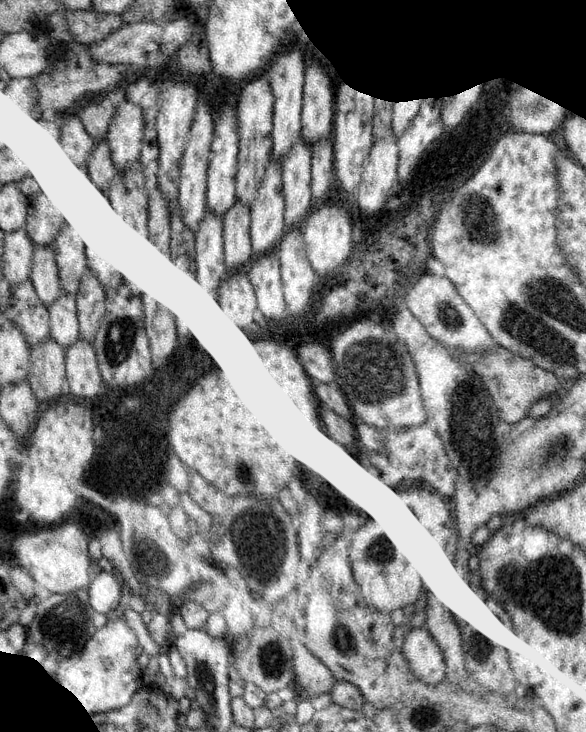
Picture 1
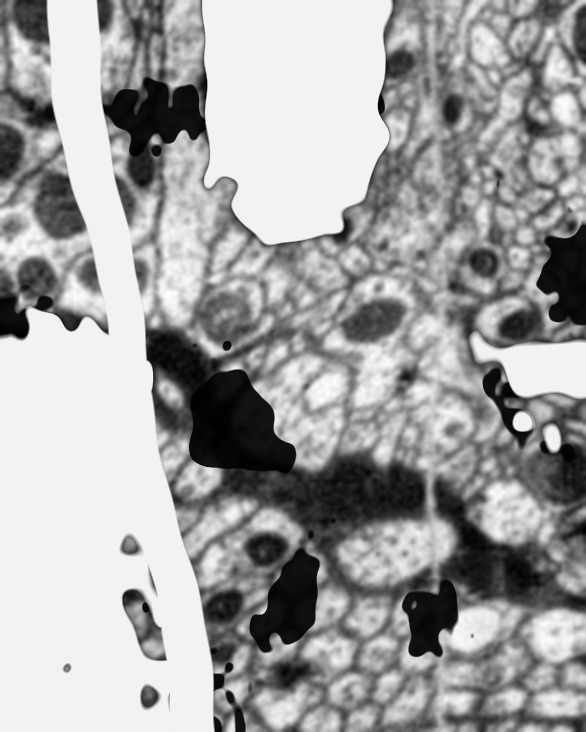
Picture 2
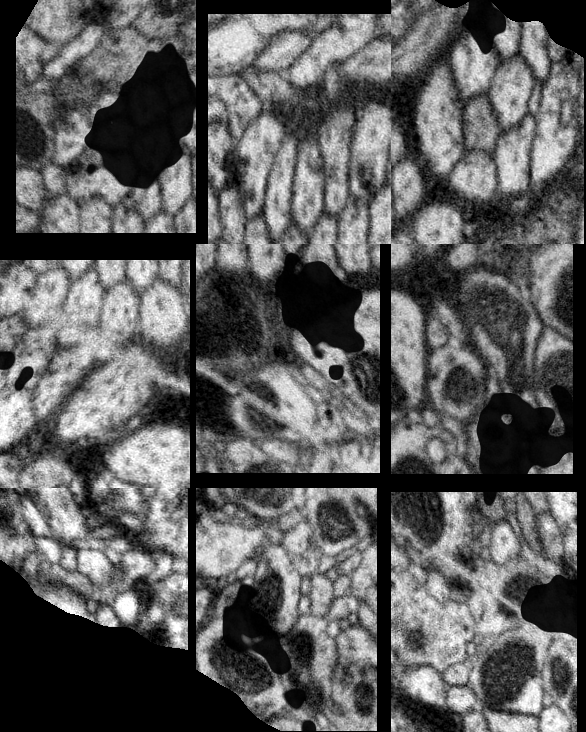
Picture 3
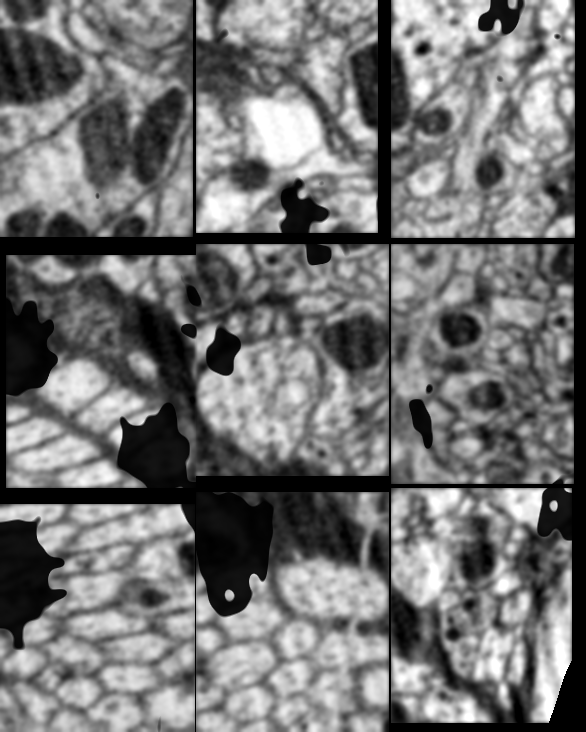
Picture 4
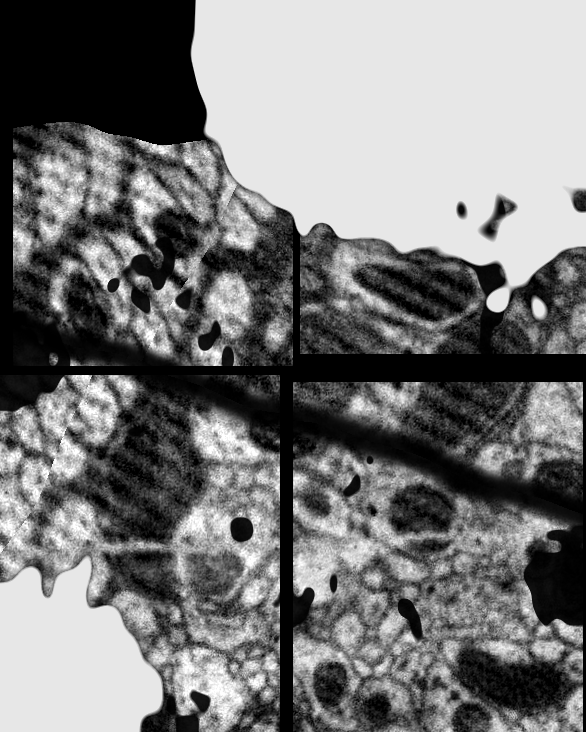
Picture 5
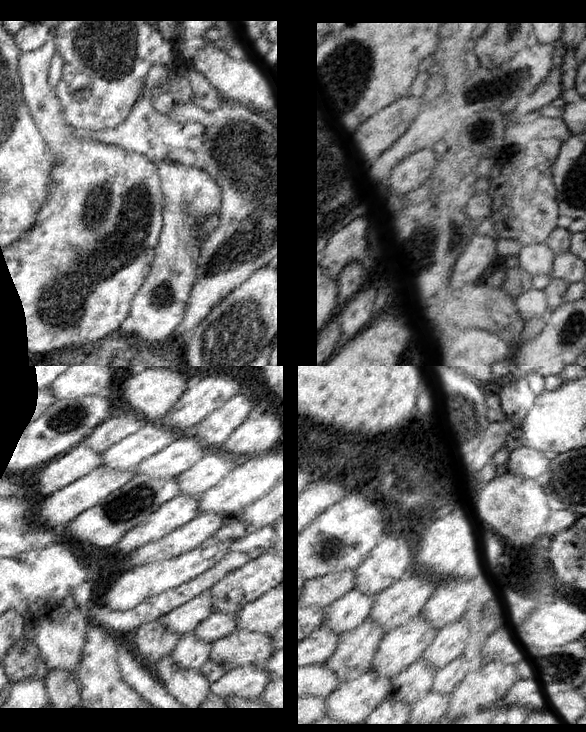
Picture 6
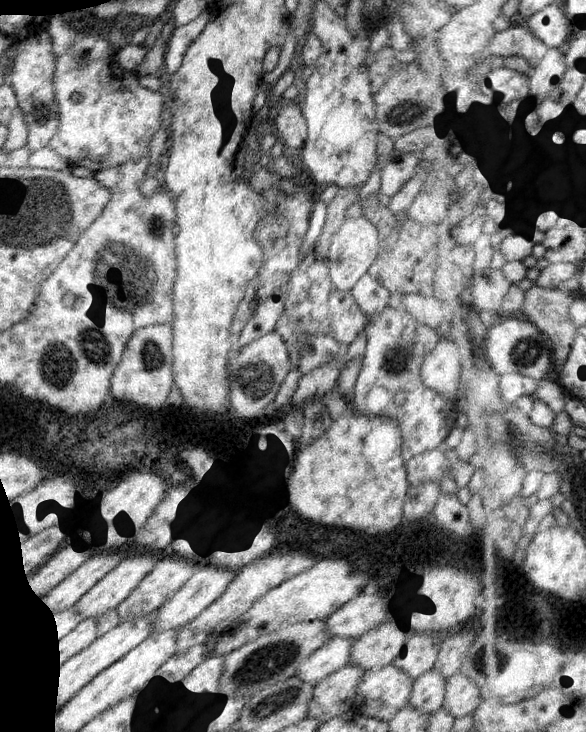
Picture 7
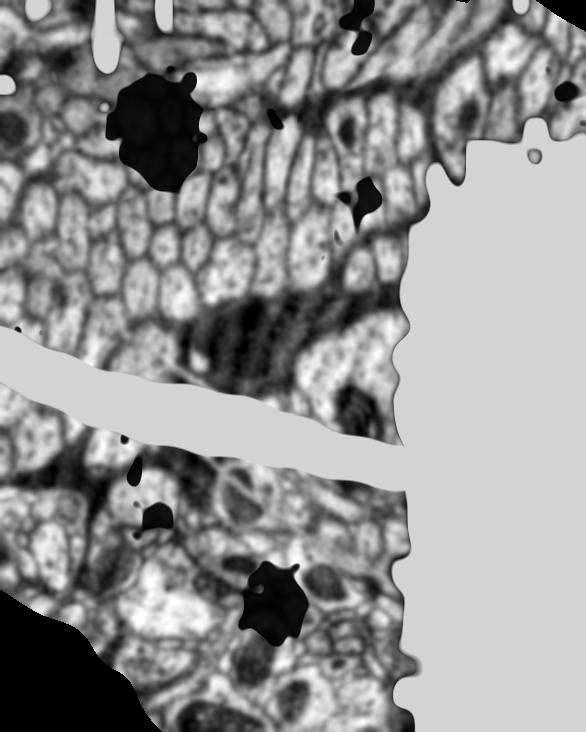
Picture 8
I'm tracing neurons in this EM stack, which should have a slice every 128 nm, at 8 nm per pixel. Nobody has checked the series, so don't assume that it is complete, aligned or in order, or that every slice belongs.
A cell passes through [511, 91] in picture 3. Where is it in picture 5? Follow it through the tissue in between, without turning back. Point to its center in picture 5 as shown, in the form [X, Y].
[194, 153]

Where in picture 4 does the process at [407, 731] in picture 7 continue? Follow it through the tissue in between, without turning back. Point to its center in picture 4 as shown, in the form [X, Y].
[255, 703]

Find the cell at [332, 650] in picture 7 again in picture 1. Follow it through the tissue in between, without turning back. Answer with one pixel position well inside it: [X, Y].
[64, 330]

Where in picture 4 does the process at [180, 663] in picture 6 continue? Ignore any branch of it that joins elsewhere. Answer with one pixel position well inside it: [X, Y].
[25, 663]

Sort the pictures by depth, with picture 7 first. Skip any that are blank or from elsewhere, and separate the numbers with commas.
7, 2, 4, 1, 6, 5, 8, 3

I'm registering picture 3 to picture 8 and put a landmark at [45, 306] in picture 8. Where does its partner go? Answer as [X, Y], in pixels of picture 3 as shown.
[16, 332]

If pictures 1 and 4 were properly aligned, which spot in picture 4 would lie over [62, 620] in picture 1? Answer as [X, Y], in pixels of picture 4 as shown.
[485, 537]

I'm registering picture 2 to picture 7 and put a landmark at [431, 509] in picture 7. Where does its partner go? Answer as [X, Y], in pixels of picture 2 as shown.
[365, 465]

